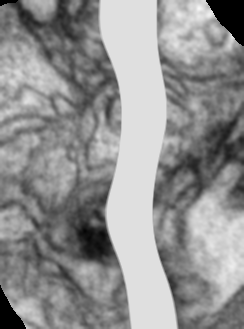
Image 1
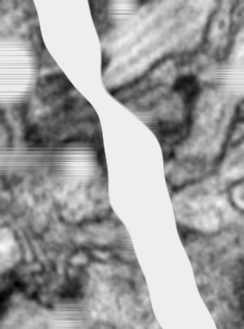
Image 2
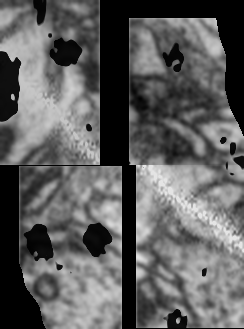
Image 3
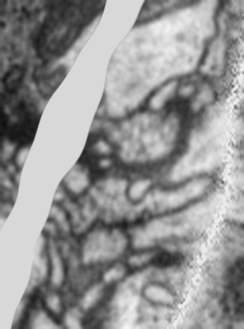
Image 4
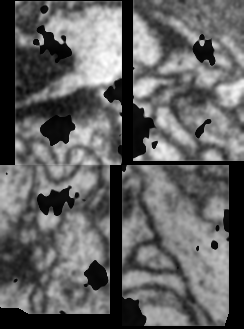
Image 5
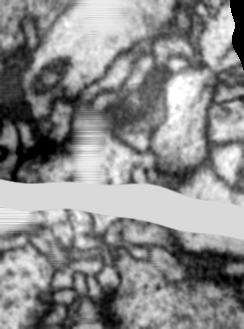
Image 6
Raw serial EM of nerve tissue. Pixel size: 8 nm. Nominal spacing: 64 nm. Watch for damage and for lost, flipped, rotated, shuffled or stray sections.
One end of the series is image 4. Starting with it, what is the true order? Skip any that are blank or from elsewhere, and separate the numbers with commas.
4, 2, 6, 1, 3, 5

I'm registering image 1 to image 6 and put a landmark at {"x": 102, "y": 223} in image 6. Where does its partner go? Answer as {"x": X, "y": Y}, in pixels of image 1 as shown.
{"x": 102, "y": 120}

